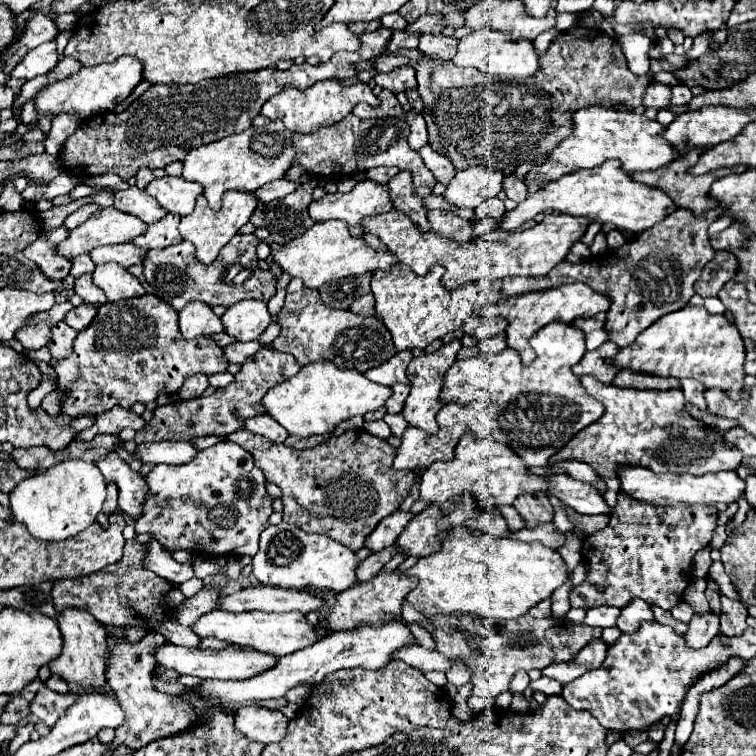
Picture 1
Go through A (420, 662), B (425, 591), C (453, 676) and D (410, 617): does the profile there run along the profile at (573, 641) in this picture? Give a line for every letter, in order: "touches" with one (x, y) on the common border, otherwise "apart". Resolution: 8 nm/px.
A: touches (443, 654)
B: touches (478, 616)
C: touches (465, 666)
D: touches (433, 625)

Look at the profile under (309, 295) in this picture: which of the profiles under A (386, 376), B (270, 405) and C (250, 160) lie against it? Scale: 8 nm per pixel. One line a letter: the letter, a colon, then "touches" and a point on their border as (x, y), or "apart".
A: touches (382, 363)
B: touches (335, 365)
C: apart

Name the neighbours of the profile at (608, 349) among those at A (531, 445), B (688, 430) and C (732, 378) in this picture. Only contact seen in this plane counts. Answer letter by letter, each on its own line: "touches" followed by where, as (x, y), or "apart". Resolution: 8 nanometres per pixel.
A: touches (575, 364)
B: touches (596, 379)
C: touches (613, 359)

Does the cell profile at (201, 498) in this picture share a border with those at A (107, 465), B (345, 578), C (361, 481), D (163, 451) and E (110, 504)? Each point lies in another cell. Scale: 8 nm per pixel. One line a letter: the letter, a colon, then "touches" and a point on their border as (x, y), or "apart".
A: touches (143, 498)
B: touches (259, 540)
C: touches (250, 454)
D: touches (177, 464)
E: apart

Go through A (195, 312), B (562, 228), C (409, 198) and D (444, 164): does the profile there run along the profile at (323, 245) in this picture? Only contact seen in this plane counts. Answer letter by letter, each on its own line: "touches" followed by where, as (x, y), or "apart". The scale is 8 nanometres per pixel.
A: apart
B: touches (394, 255)
C: apart
D: apart

